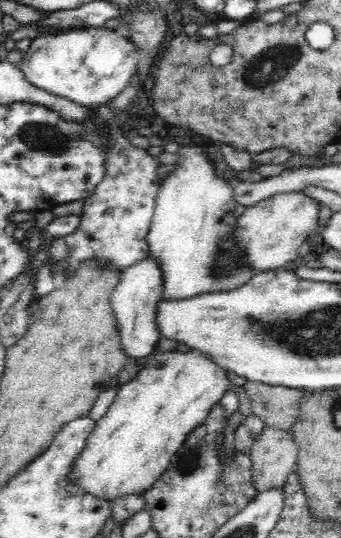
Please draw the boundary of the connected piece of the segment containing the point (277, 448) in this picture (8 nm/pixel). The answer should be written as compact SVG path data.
M265 425L260 430L249 452L253 465L253 487L258 494L285 484L291 469L296 466L298 450L292 429Z

